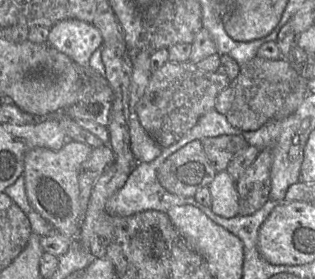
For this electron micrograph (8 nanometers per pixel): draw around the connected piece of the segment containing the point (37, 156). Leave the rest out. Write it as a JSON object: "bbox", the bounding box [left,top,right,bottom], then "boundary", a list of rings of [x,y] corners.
{"bbox":[23,141,92,240],"boundary":[[[72,141],[58,150],[33,148],[24,158],[23,176],[28,201],[34,211],[45,219],[52,229],[74,240],[80,233],[84,210],[79,200],[79,170],[92,148],[84,143]]]}

